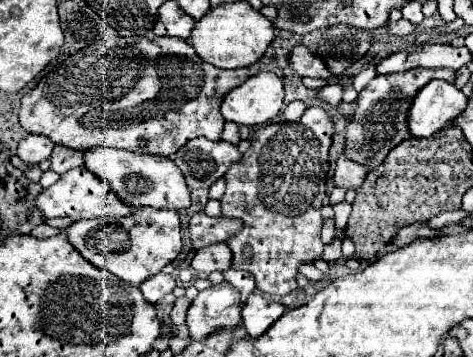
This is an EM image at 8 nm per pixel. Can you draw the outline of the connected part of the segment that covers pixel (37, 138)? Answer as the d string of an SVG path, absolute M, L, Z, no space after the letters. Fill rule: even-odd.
M27 135L17 147L17 157L27 163L41 163L51 157L53 147L55 143L43 135Z

